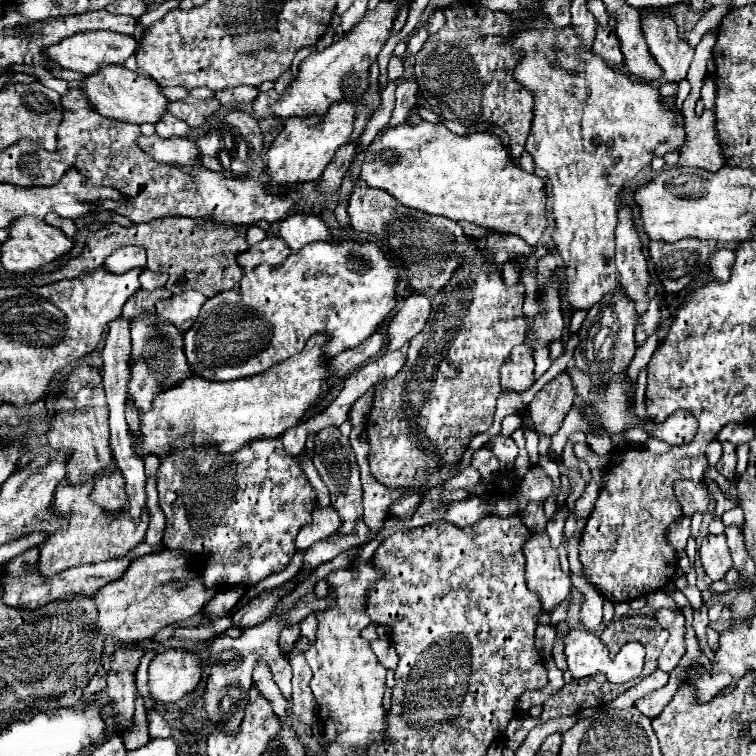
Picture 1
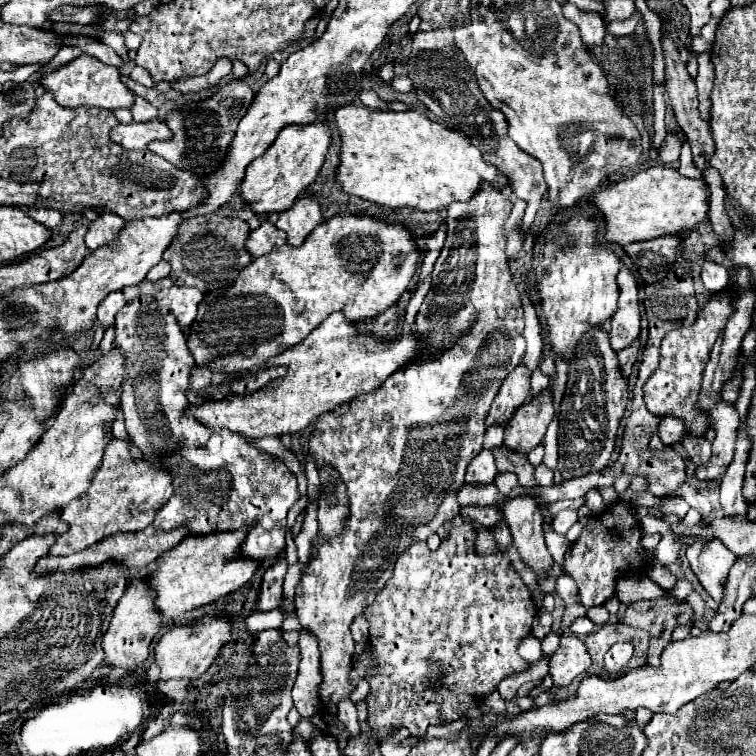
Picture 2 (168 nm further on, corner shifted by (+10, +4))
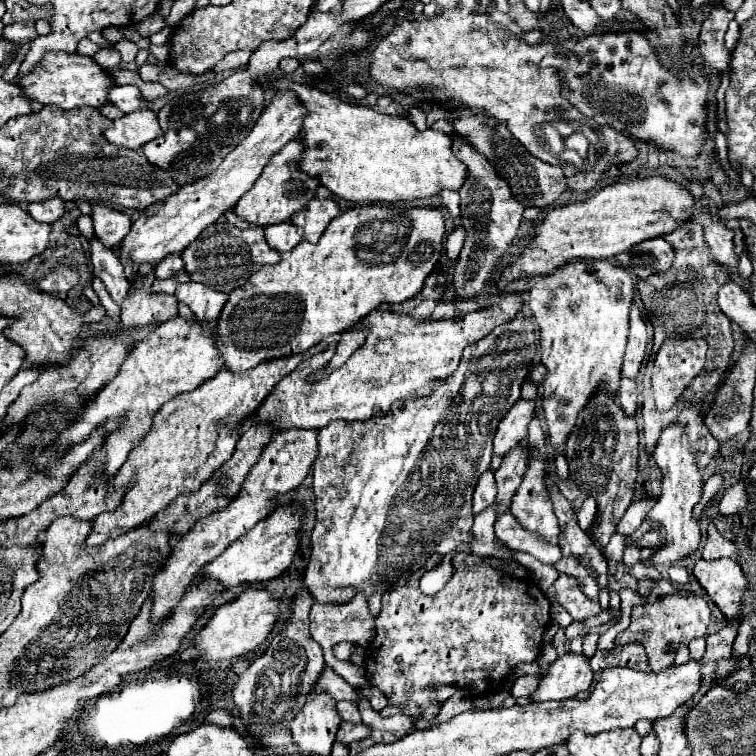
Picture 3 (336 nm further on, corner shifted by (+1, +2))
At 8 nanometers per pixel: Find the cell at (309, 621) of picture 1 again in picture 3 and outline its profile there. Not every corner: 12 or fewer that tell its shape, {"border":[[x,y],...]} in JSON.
{"border":[[324,668],[316,690],[360,704],[360,694],[334,670]]}

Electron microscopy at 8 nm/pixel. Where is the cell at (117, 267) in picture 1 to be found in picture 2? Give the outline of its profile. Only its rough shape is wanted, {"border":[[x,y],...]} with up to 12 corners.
{"border":[[101,212],[89,224],[85,244],[97,250],[117,240],[125,220]]}

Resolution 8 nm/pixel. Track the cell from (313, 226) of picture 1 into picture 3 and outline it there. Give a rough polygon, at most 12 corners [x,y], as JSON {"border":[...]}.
{"border":[[314,196],[292,224],[316,244],[340,212],[332,198]]}

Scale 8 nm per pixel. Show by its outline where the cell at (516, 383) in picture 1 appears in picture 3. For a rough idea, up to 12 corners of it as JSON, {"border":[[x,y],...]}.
{"border":[[518,400],[494,436],[494,454],[506,456],[528,438],[534,400]]}

